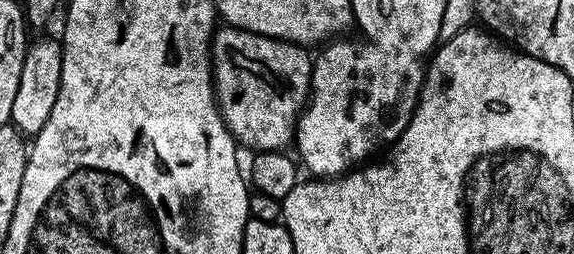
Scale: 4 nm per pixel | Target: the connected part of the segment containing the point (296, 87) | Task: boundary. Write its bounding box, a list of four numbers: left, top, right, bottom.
[212,27,312,151]

